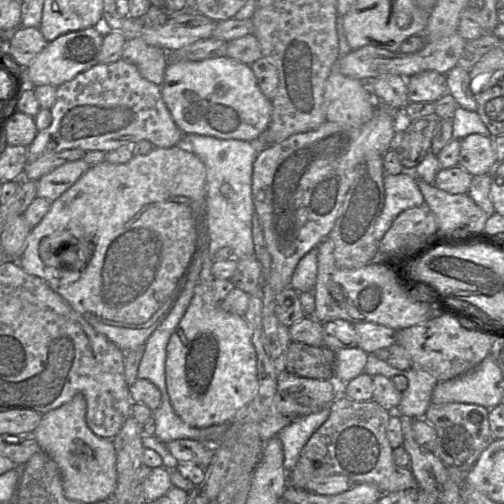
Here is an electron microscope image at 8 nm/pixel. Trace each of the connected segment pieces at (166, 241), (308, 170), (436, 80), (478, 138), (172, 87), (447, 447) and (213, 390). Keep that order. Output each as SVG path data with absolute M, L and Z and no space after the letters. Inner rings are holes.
M186 145L153 147L148 154L133 156L125 164L103 161L92 165L69 189L51 202L47 214L31 228L18 263L28 274L45 280L98 333L127 352L146 343L166 318L183 288L197 250L200 227L204 227L205 195L205 165ZM60 230L69 231L79 241L68 249L68 252L77 254L77 261L66 265L61 261L59 268L46 266L39 255L40 242ZM68 267L76 272L75 275L60 276L59 269L66 271Z
M378 104L373 117L361 126L349 126L325 121L310 131L296 133L287 139L259 148L253 164L252 198L255 213L263 228L267 249L271 256L271 268L262 284L262 324L265 336L265 348L277 372L286 370L286 355L291 343L289 328L276 316L277 296L290 287L293 272L300 259L311 249L329 236L345 196L355 179L355 167L368 153L383 155L391 148L391 143L401 121L401 112Z
M424 71L407 79L408 99L410 103L433 102L448 93L445 74L436 71Z
M471 134L461 140L458 165L472 176L490 173L497 164L491 136Z
M228 57L170 60L161 94L174 122L185 135L199 134L256 143L271 122L272 100L262 93L251 66Z
M430 404L423 418L436 430L434 453L446 467L461 466L465 462L475 465L480 454L495 440L490 430L488 415L489 409L477 404Z
M205 260L199 283L166 350L166 385L175 413L189 426L205 428L230 421L258 391L257 355L243 316L226 311L212 291L211 260Z

